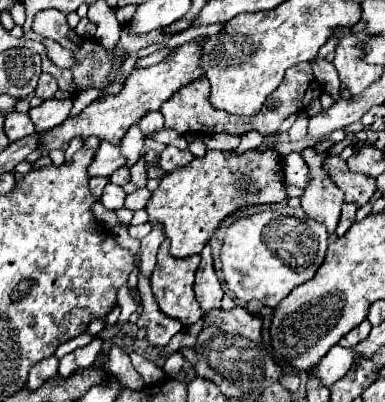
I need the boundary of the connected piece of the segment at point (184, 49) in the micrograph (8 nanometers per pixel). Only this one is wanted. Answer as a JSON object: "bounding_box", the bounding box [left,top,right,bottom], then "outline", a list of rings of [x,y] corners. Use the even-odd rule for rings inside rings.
{"bounding_box":[38,42,202,156],"outline":[[[188,42],[184,46],[178,46],[176,52],[168,60],[164,60],[156,66],[134,68],[118,94],[114,94],[114,96],[106,94],[106,96],[94,100],[90,106],[86,106],[78,116],[70,116],[70,118],[66,118],[66,122],[56,126],[54,130],[38,134],[38,152],[42,156],[48,156],[54,150],[66,150],[72,138],[86,140],[90,136],[98,136],[100,140],[106,140],[112,146],[120,146],[120,140],[124,138],[128,128],[132,124],[138,124],[142,114],[148,114],[150,110],[160,110],[160,106],[176,90],[180,90],[182,86],[186,86],[202,76],[202,70],[198,66],[200,56],[202,56],[200,46],[196,42]]]}

